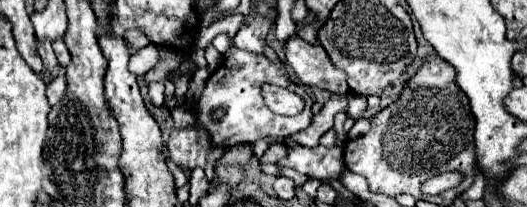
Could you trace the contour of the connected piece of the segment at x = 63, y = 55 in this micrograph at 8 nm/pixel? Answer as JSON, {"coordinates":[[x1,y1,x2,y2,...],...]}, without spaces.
{"coordinates":[[57,38,57,40,53,42,53,50,55,50,55,54,57,54,61,66,65,68,65,66,71,62,71,54,69,54,69,50,67,50,67,46,65,46,65,42,63,42,63,38]]}

